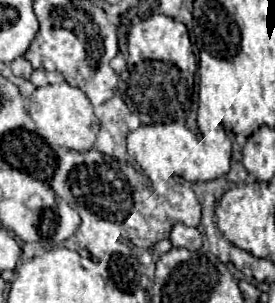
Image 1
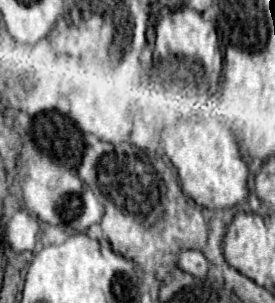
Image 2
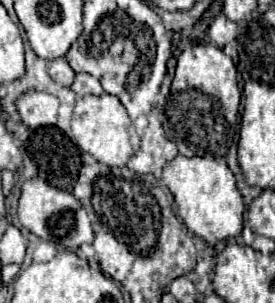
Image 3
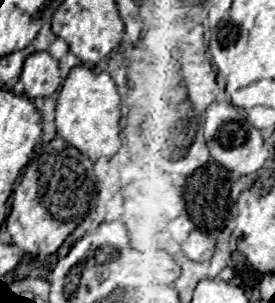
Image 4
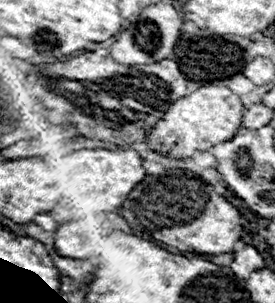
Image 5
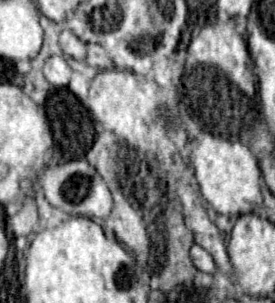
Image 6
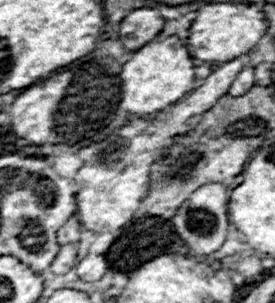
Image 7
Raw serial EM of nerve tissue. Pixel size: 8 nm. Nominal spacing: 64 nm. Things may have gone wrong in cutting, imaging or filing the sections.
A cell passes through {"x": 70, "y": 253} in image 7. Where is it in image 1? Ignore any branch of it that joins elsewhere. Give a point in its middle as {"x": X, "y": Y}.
{"x": 21, "y": 68}

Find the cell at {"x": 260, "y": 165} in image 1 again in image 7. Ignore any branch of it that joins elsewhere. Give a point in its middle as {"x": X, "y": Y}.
{"x": 142, "y": 25}

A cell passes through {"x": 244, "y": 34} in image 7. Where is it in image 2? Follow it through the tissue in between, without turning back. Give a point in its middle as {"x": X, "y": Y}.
{"x": 271, "y": 250}

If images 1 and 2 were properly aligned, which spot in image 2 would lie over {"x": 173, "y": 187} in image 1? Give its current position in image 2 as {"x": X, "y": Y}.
{"x": 184, "y": 209}

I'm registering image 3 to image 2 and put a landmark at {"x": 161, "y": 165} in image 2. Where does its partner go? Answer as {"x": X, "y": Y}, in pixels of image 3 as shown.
{"x": 157, "y": 190}

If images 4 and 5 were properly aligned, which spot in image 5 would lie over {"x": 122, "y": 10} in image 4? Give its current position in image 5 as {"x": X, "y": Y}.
{"x": 9, "y": 160}

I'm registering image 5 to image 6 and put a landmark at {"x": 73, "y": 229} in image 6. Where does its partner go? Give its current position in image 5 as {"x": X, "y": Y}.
{"x": 112, "y": 15}

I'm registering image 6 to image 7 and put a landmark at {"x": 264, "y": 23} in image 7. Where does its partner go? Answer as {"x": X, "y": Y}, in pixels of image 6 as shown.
{"x": 254, "y": 295}

